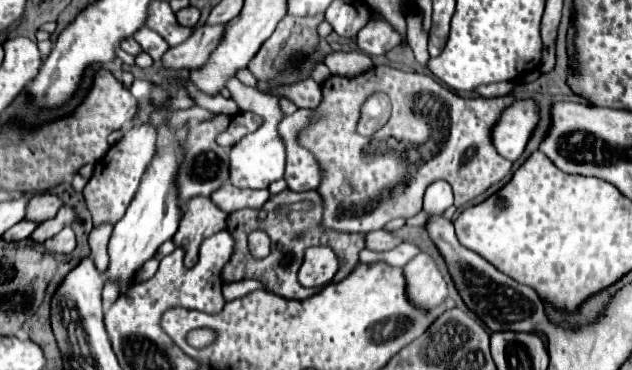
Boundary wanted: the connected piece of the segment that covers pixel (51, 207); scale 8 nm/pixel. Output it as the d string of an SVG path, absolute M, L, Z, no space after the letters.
M35 194L29 200L27 206L27 218L35 220L35 222L45 222L49 218L53 218L59 208L63 208L63 200L55 194Z

